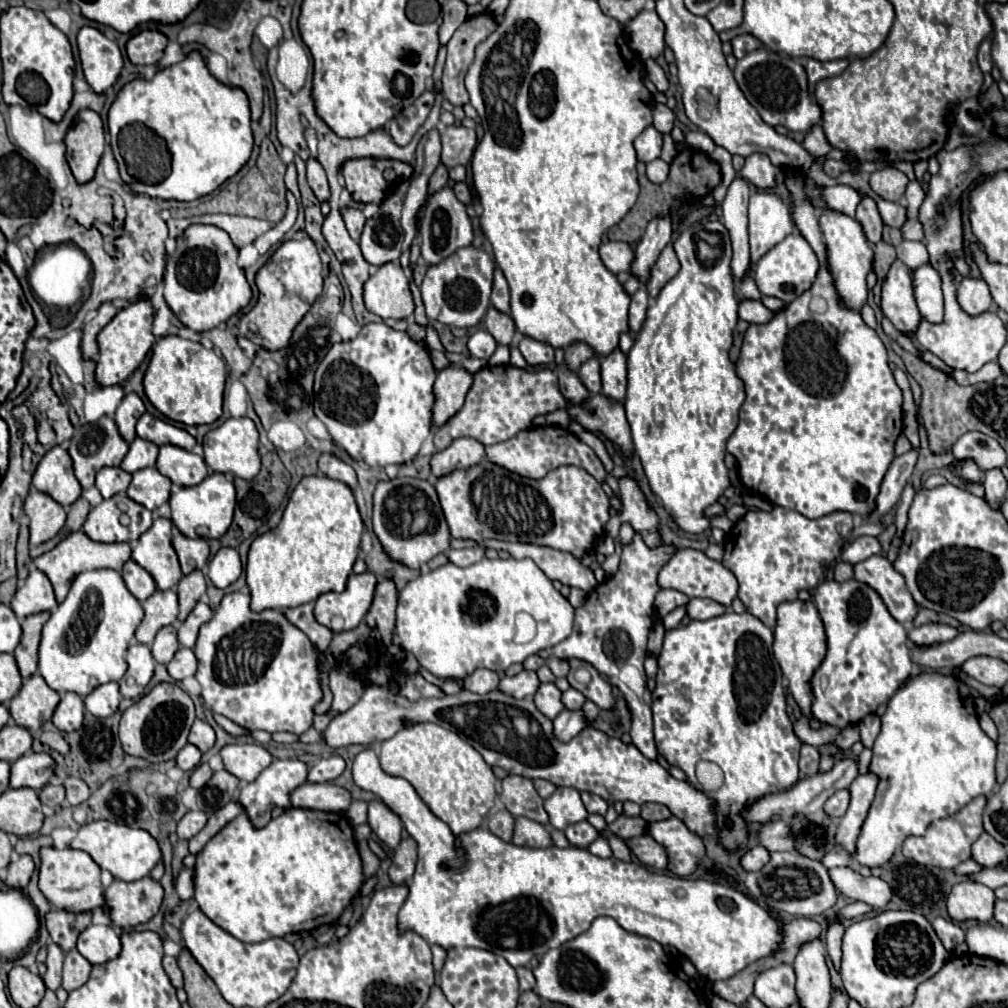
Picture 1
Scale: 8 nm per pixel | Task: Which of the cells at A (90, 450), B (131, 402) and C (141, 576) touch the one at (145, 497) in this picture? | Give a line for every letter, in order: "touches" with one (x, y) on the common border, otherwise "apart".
A: apart
B: apart
C: apart

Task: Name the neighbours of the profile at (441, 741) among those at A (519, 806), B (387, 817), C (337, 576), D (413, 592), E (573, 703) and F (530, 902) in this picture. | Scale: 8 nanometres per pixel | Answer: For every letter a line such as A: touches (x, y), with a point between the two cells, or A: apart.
A: touches (498, 791)
B: apart
C: apart
D: apart
E: apart
F: touches (425, 803)

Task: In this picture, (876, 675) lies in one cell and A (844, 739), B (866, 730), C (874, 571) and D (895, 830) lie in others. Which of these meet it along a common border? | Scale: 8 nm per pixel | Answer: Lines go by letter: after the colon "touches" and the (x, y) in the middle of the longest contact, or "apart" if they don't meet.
A: touches (849, 724)
B: touches (865, 716)
C: touches (881, 599)
D: touches (892, 694)

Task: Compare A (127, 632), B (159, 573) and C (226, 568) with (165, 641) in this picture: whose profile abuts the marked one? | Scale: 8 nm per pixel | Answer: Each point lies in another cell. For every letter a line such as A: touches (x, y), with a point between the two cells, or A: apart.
A: apart
B: apart
C: apart

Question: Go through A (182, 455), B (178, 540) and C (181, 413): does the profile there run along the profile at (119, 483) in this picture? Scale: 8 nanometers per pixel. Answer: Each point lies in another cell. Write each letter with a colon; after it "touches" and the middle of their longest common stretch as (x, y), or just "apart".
A: apart
B: apart
C: apart

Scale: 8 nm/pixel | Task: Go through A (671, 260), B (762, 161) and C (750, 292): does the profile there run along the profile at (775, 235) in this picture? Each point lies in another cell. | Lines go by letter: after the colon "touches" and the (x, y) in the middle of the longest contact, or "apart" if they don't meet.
A: apart
B: touches (763, 190)
C: touches (747, 229)

